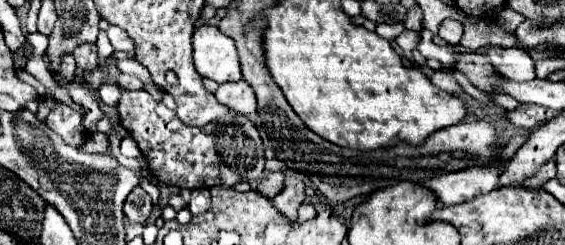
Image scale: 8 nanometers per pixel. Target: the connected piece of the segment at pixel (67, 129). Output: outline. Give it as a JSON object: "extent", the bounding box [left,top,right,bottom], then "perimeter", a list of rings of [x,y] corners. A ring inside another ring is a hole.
{"extent":[46,104,86,146],"perimeter":[[[56,104],[46,118],[46,124],[70,146],[78,146],[86,138],[86,130],[82,128],[82,116],[66,104]]]}

